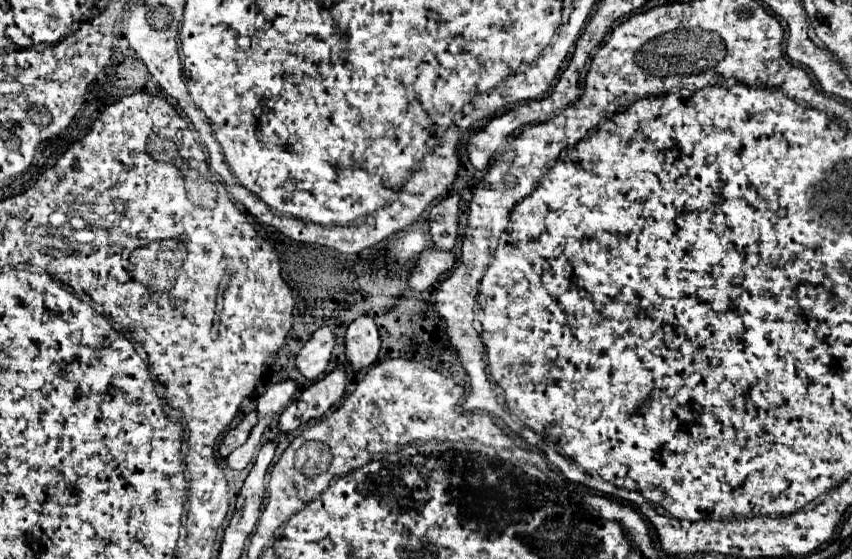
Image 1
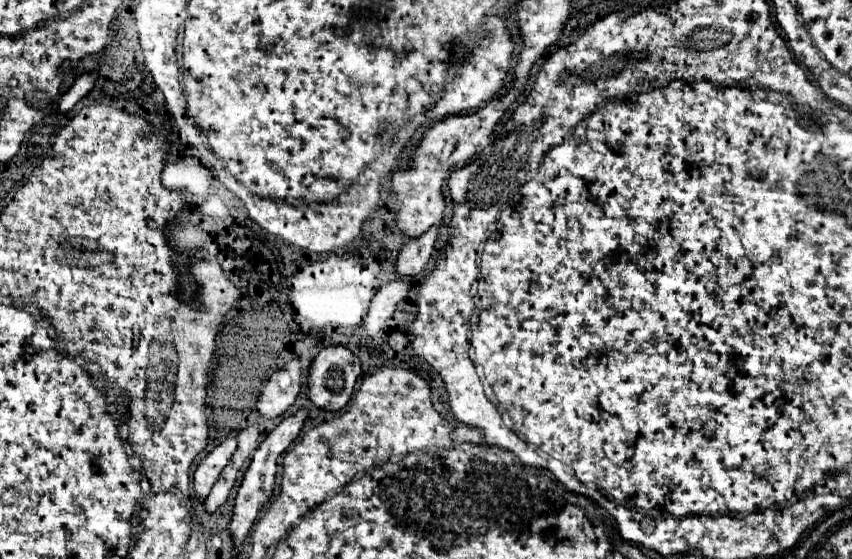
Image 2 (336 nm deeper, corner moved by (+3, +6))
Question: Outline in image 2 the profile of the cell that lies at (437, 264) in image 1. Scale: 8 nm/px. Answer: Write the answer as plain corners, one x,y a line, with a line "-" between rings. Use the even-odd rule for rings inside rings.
394,280
394,282
384,284
376,292
376,296
370,302
370,310
364,318
364,330
370,338
378,336
382,332
384,322
394,314
396,306
402,300
408,300
410,288
412,288
412,284
408,280

